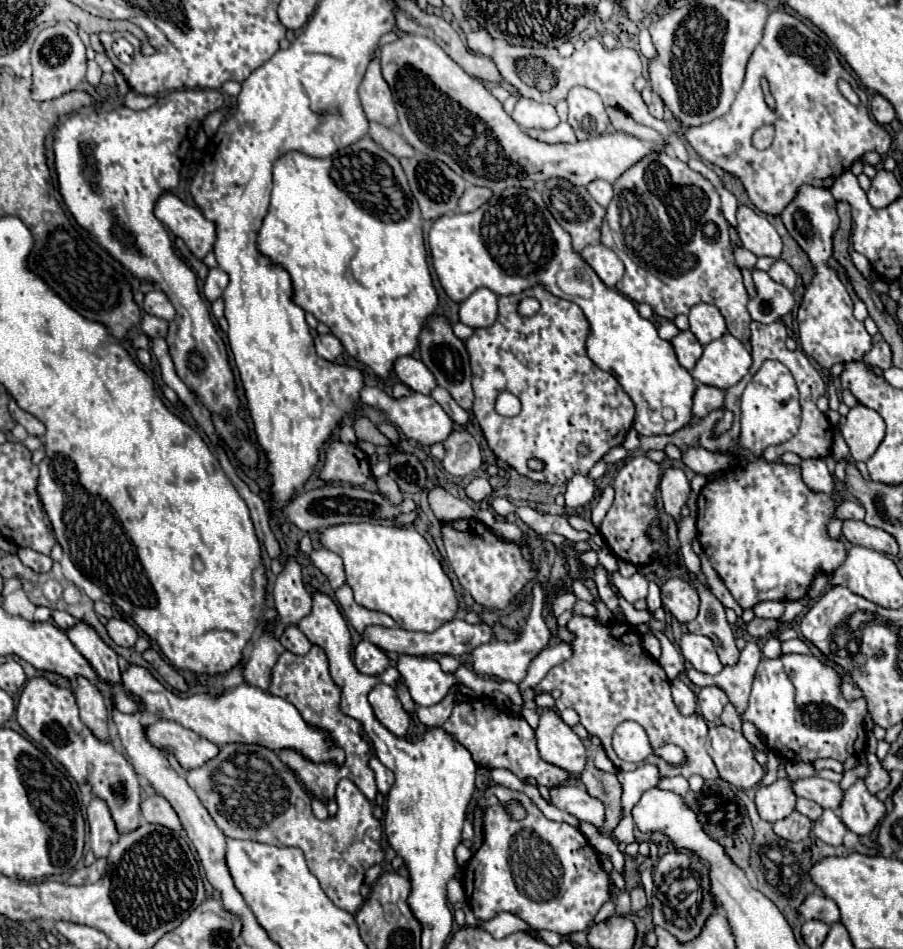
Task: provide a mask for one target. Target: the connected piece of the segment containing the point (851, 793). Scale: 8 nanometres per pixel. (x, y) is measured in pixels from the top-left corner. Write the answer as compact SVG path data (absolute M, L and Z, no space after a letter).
M856 780L856 784L844 792L838 814L848 830L858 836L866 836L874 832L874 828L882 820L886 806L866 790L864 780Z

